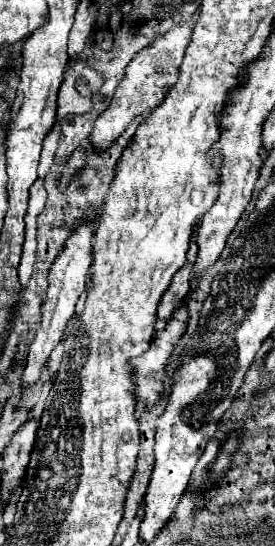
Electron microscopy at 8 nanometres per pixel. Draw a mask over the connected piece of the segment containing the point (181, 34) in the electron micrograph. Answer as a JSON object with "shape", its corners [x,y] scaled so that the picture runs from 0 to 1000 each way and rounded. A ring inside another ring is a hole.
{"shape":[[[702,38],[651,42],[629,53],[615,53],[607,60],[585,60],[549,82],[513,90],[491,101],[491,108],[462,119],[447,148],[433,152],[389,203],[353,214],[345,236],[338,236],[331,251],[324,251],[331,266],[353,277],[382,277],[455,240],[455,233],[476,225],[484,214],[498,214],[513,207],[542,207],[542,203],[556,203],[564,196],[585,192],[607,163],[622,156],[636,156],[636,148],[644,148],[651,119],[665,112],[680,82],[695,79],[695,60],[702,60]]]}

